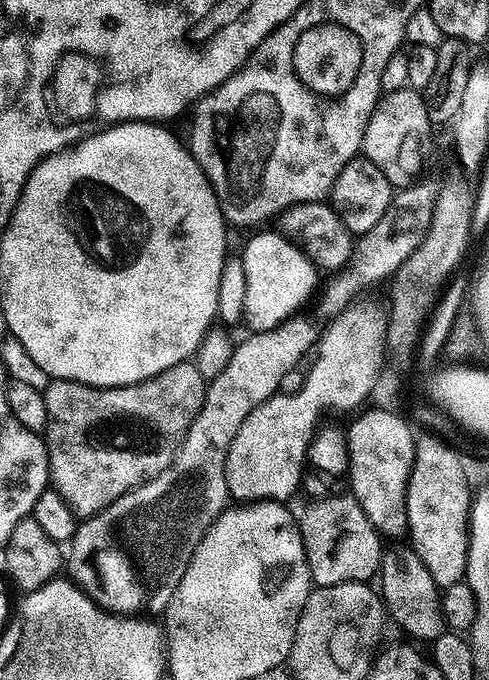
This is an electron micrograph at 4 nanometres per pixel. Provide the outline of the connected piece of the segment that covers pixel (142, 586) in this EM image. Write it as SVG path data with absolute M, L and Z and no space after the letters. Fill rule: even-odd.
M300 319L287 320L265 332L252 332L241 344L239 341L233 347L230 362L226 362L222 374L207 381L202 410L198 410L182 442L180 453L170 462L170 466L166 466L166 470L162 470L162 474L158 474L154 479L147 480L134 490L119 496L98 514L81 519L77 523L76 532L66 548L66 568L72 571L71 577L97 604L117 614L139 613L143 604L152 607L156 614L163 613L168 607L178 582L182 582L182 574L186 574L186 566L198 542L202 542L206 530L210 530L210 526L221 512L229 507L226 458L230 442L234 442L234 434L238 434L238 429L241 428L242 422L246 422L246 414L250 414L250 410L262 406L262 402L280 392L282 374L297 367L301 363L299 360L304 355L309 355L318 339L318 328ZM132 556L148 556L148 576L136 565Z

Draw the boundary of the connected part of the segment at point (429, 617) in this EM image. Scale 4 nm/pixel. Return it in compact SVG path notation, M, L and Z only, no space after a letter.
M392 542L383 549L378 573L378 595L384 602L384 611L413 641L431 642L445 627L444 617L440 614L438 585L430 578L430 570L422 566L422 558L404 542Z

